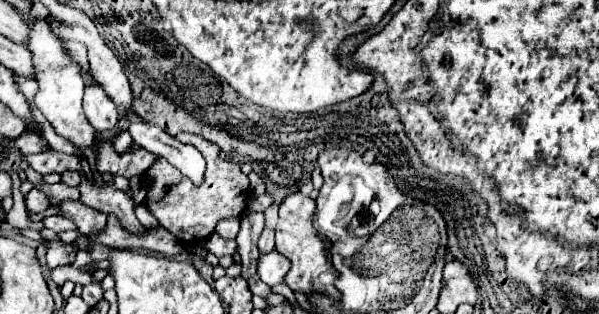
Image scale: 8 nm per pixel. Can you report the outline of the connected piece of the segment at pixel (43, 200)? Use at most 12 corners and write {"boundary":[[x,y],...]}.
{"boundary":[[41,190],[25,196],[25,206],[31,212],[47,210],[49,198]]}

